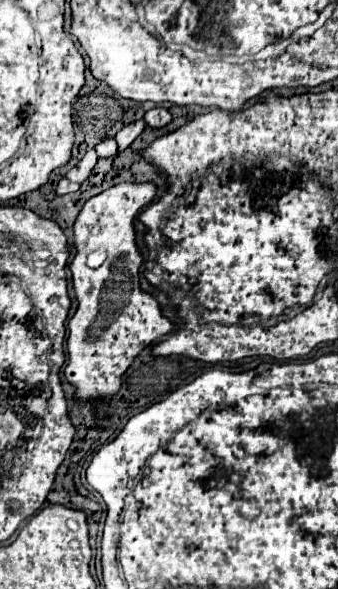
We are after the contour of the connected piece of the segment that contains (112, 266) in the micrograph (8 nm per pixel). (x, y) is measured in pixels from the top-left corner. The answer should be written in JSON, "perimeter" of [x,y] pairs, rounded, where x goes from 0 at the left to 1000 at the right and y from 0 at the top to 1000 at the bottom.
{"perimeter":[[[352,311],[251,345],[228,375],[222,375],[222,423],[228,433],[210,443],[204,457],[216,463],[216,487],[234,511],[222,535],[204,542],[204,572],[195,593],[204,593],[204,616],[189,625],[195,645],[228,660],[222,677],[257,681],[281,671],[334,671],[358,657],[358,637],[393,616],[393,610],[441,589],[441,582],[494,569],[512,559],[512,548],[494,545],[476,531],[476,521],[459,504],[423,497],[405,484],[405,457],[417,453],[417,430],[399,413],[399,368],[447,345],[459,334],[453,311]]]}

